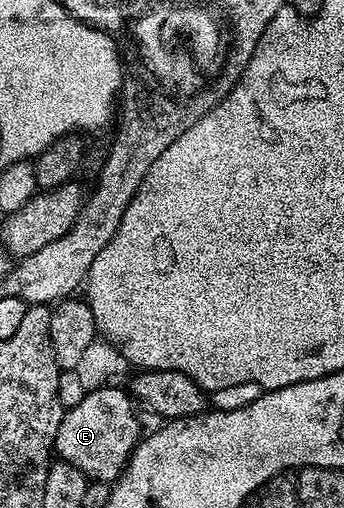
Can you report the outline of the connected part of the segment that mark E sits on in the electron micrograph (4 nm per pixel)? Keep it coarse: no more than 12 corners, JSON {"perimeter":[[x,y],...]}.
{"perimeter":[[125,389],[67,409],[59,459],[115,481],[142,439]]}

